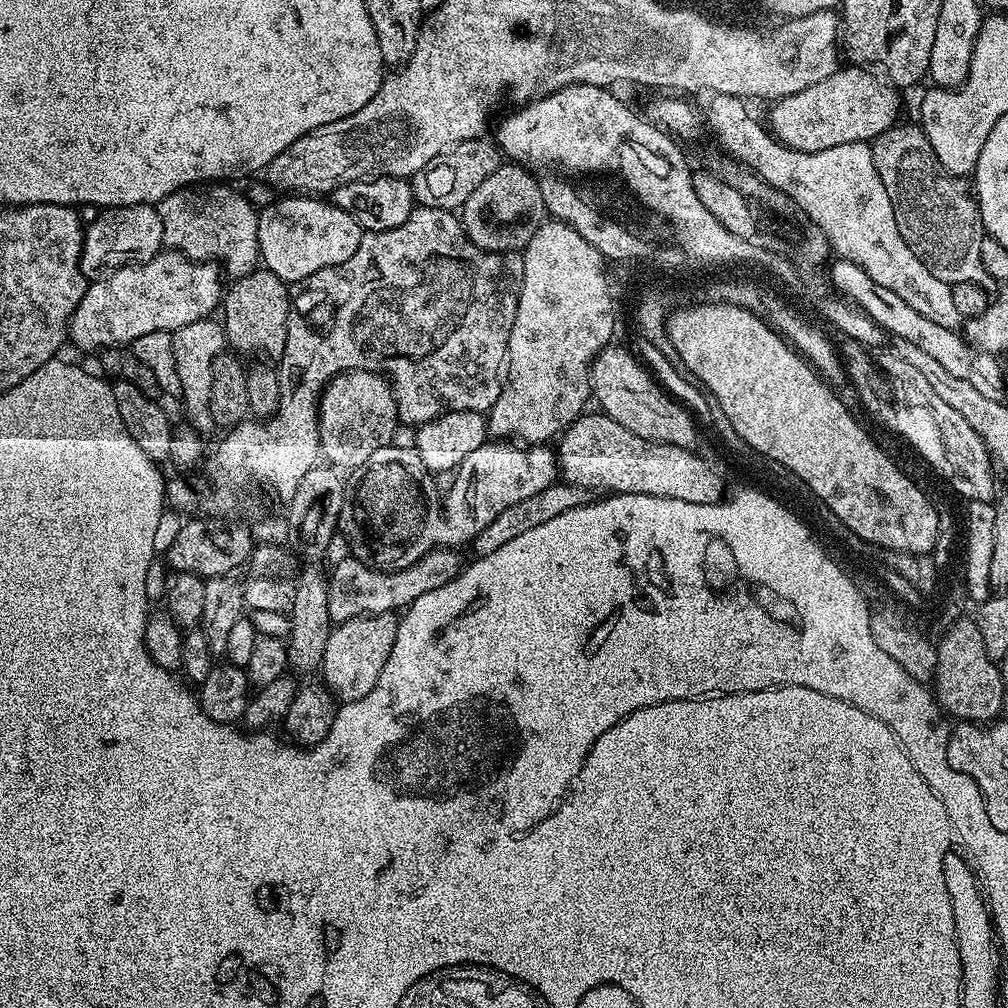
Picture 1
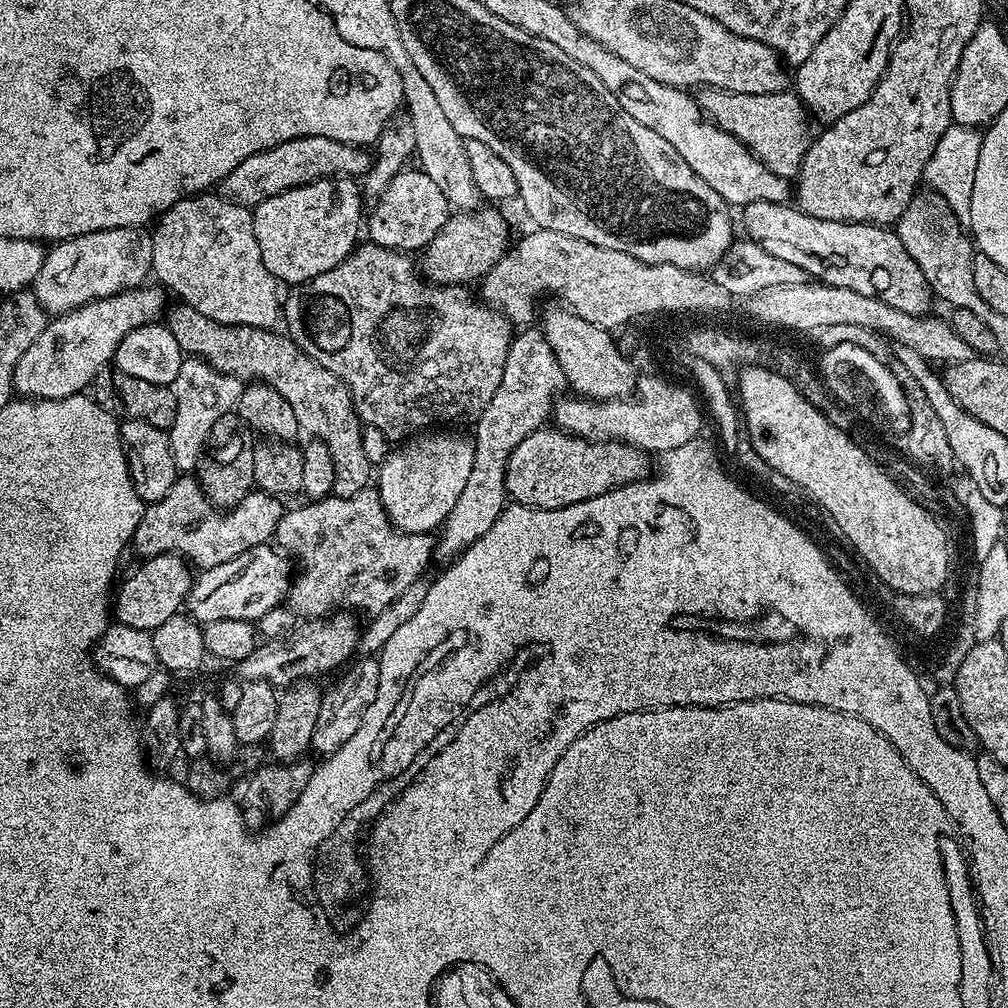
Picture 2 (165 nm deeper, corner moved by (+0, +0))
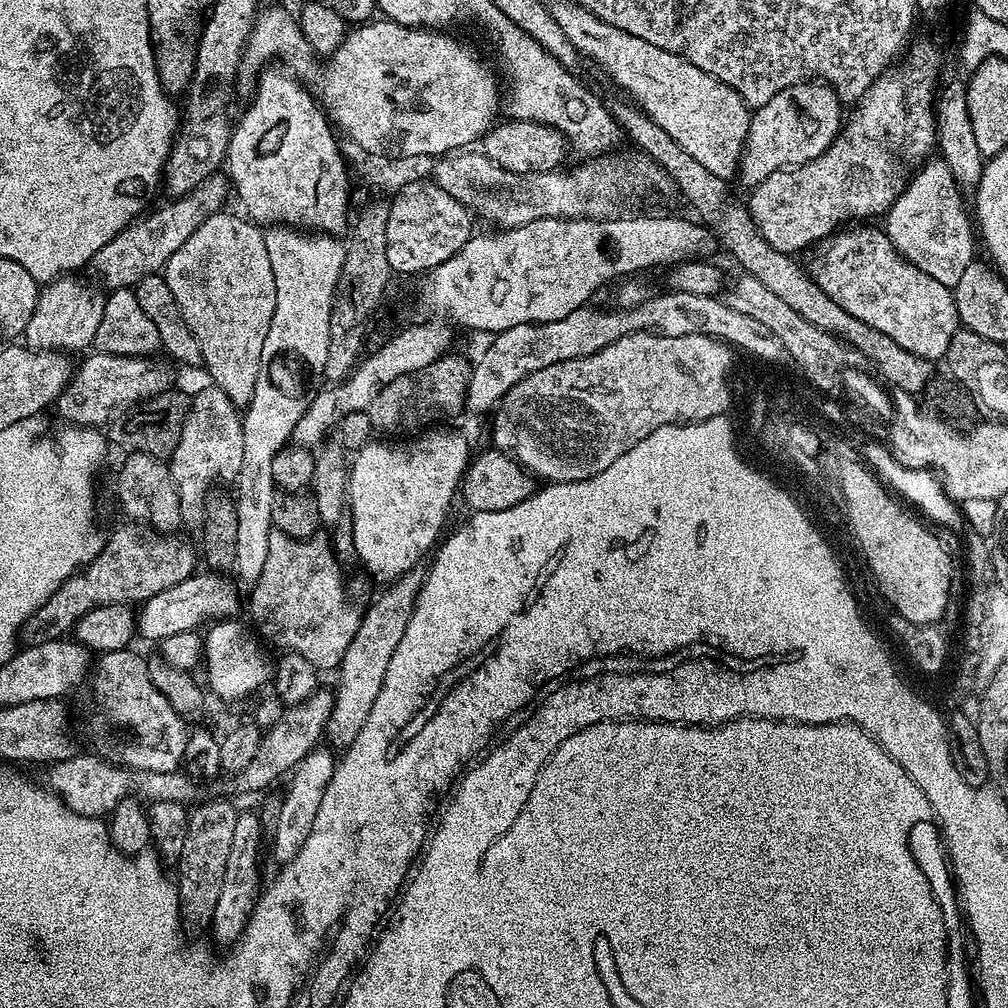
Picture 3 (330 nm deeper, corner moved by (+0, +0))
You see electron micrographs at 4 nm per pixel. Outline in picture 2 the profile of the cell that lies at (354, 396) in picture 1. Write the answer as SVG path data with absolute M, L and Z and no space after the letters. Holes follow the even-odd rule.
M176 302L176 305L169 307L166 312L166 323L170 334L174 334L174 339L178 346L189 357L204 360L211 368L218 370L222 374L237 376L241 382L260 381L269 384L271 388L276 388L286 402L290 402L290 410L294 410L294 418L298 418L298 426L301 433L307 434L313 440L320 440L330 450L330 458L334 458L334 486L332 495L341 498L350 498L358 494L362 489L369 487L370 477L374 472L372 465L366 458L366 453L362 451L362 421L356 407L352 401L352 392L344 385L330 370L326 370L320 364L310 359L299 346L292 341L291 336L283 331L269 330L267 328L251 328L250 326L238 326L237 324L219 324L206 314L198 314L194 306L183 302Z

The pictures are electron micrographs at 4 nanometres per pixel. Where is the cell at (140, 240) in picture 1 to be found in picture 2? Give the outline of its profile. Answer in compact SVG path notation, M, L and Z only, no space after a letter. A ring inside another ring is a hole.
M115 228L98 230L90 234L72 236L69 240L53 243L44 253L42 270L34 285L36 301L43 306L45 313L63 314L86 306L95 300L110 298L119 292L139 288L149 279L152 271L152 238L140 228Z

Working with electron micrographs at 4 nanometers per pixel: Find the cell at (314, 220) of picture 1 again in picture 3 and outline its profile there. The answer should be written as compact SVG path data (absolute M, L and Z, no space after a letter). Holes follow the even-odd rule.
M280 66L267 67L260 74L251 93L253 96L248 109L241 114L240 121L235 121L232 137L228 143L226 175L234 189L235 199L237 196L244 203L243 211L253 224L291 226L297 230L311 230L316 234L340 234L340 231L343 233L350 224L350 216L348 220L350 168L341 145L339 143L336 145L337 133L323 107L313 95L311 97L300 87L301 81Z

